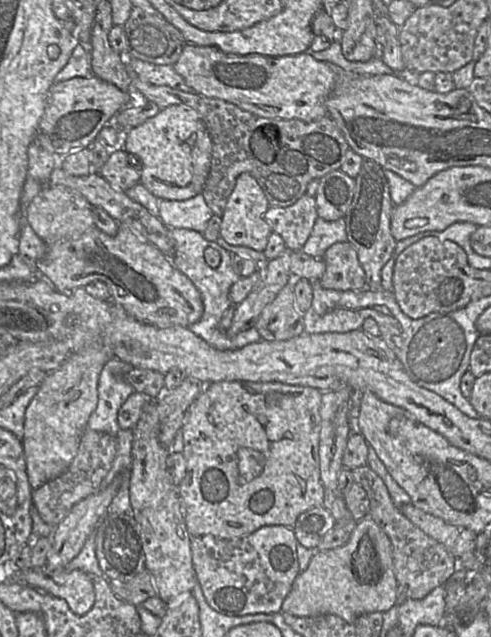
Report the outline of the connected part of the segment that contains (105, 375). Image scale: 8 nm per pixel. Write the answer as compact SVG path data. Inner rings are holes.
M111 356L104 365L98 380L98 404L90 415L87 428L117 436L120 427L118 411L135 391L125 381L125 375L134 367Z

